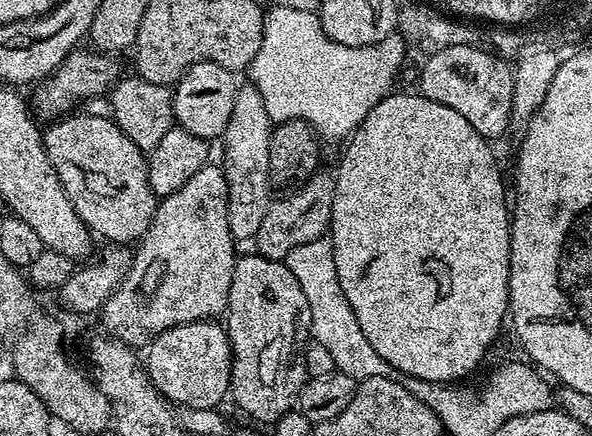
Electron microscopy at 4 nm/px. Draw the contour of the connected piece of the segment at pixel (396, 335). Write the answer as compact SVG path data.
M390 92L382 102L375 104L375 108L371 108L371 112L367 112L367 116L363 120L363 124L359 124L359 128L353 131L351 137L344 143L345 155L341 158L341 163L335 169L335 200L333 201L333 220L331 223L331 239L334 248L335 268L338 272L339 284L343 284L343 296L347 296L347 300L351 304L351 308L355 312L355 320L359 320L359 328L363 328L363 336L367 336L367 341L375 348L375 352L379 352L379 356L383 356L383 360L387 360L387 364L391 364L396 368L398 374L406 374L407 376L419 376L419 380L427 380L428 382L448 382L450 384L460 383L460 378L465 378L481 361L485 358L485 353L489 350L489 345L497 338L497 333L501 330L501 325L506 325L507 315L509 312L509 224L511 221L511 206L507 201L507 182L501 179L501 170L497 167L497 158L493 155L490 143L479 132L475 132L475 128L467 120L463 120L463 116L459 116L459 112L455 112L455 108L447 108L447 104L439 104L435 100L425 98L420 92L413 94L397 94L398 92Z

